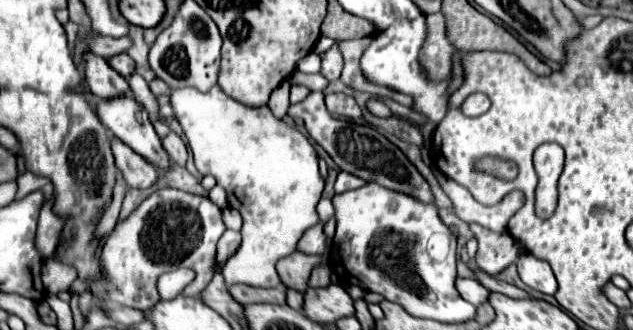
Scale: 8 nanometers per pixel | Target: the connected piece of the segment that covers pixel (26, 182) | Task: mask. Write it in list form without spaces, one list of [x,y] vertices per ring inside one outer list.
[[[26,171],[24,175],[18,177],[18,195],[16,197],[22,199],[32,191],[46,191],[44,195],[50,197],[52,195],[52,181],[48,181],[46,177],[38,177],[38,175]]]

